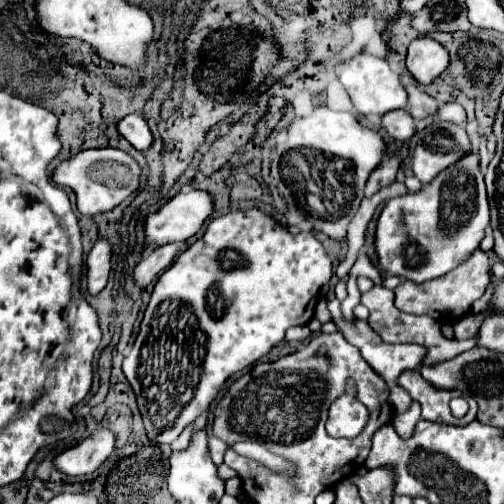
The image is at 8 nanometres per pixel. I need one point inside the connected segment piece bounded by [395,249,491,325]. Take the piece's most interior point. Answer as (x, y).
(450, 297)

